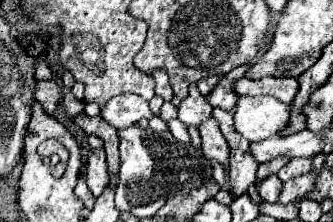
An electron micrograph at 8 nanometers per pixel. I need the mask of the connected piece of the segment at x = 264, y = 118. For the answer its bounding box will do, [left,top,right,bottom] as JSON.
[235,97,289,141]

